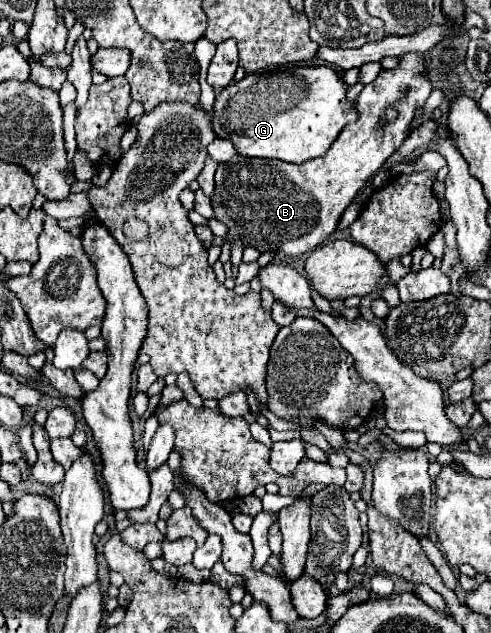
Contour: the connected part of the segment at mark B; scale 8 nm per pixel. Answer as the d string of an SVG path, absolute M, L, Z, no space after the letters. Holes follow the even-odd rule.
M406 54L400 58L398 68L382 70L382 74L366 84L356 98L358 120L348 124L330 150L318 160L286 164L282 160L234 154L232 160L220 164L210 202L214 218L228 228L228 238L242 246L252 246L260 254L276 252L286 258L302 256L326 242L338 228L338 222L354 196L408 138L414 110L424 106L432 92L428 78L420 76L422 70L426 70L422 54ZM388 106L394 106L400 116L380 128L380 116Z

